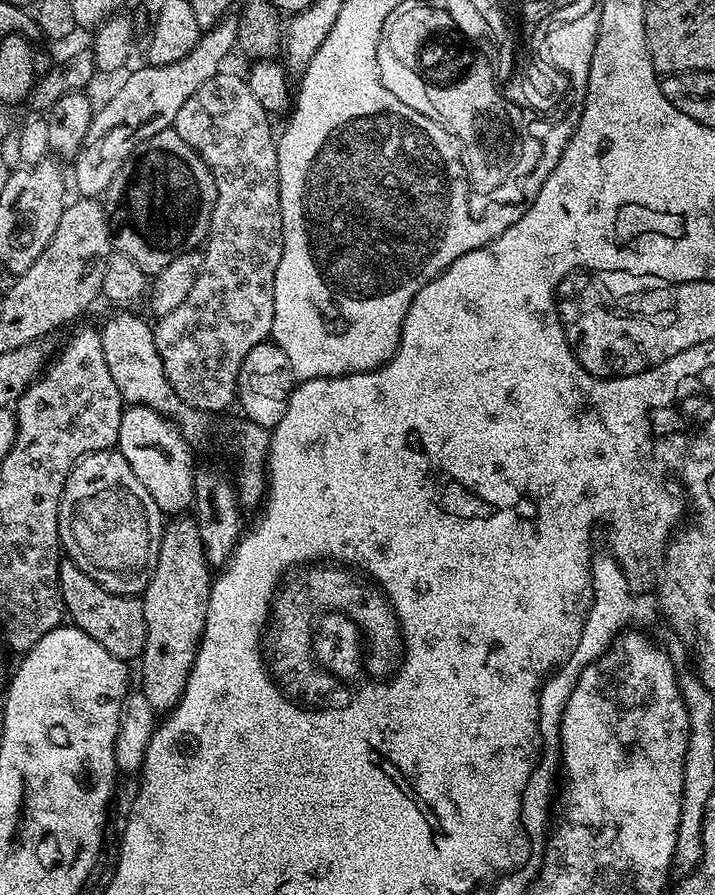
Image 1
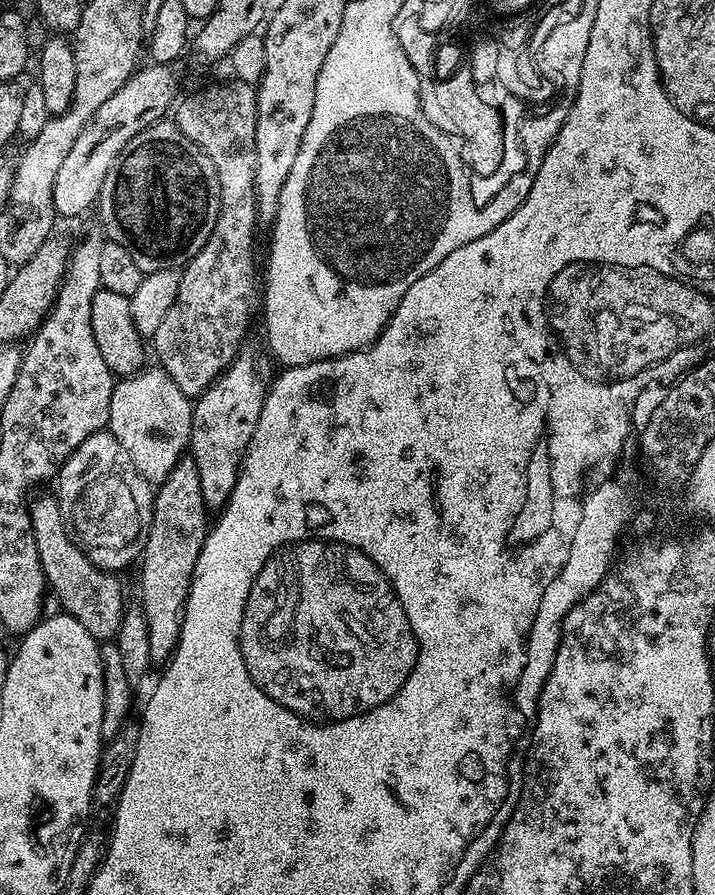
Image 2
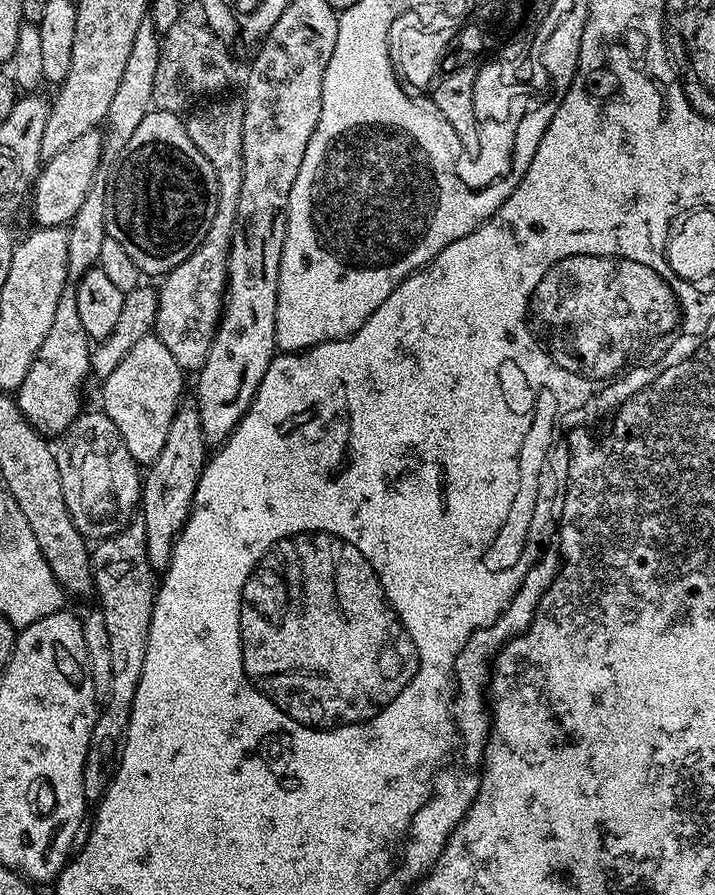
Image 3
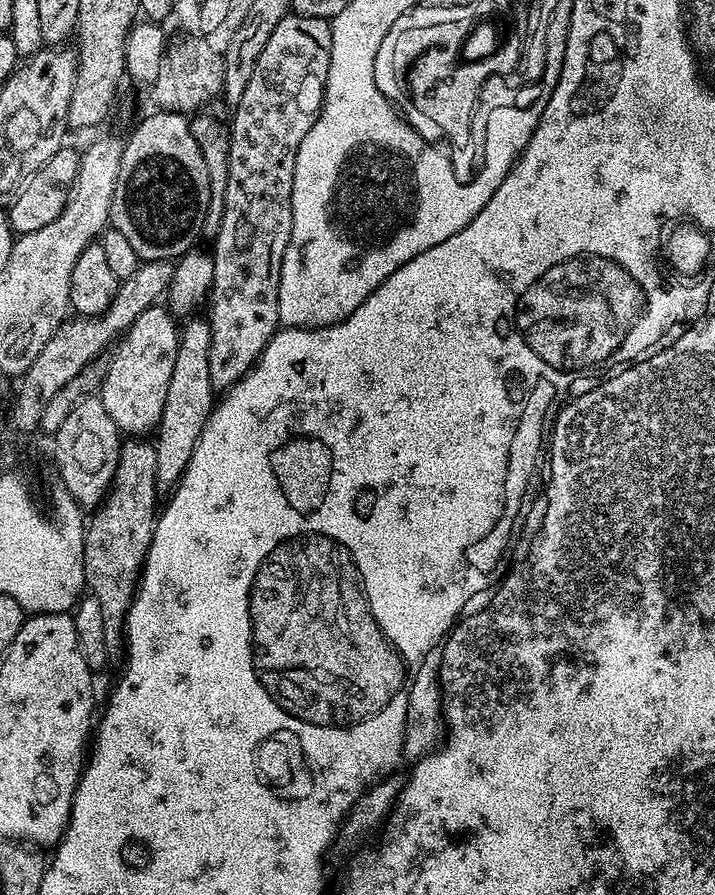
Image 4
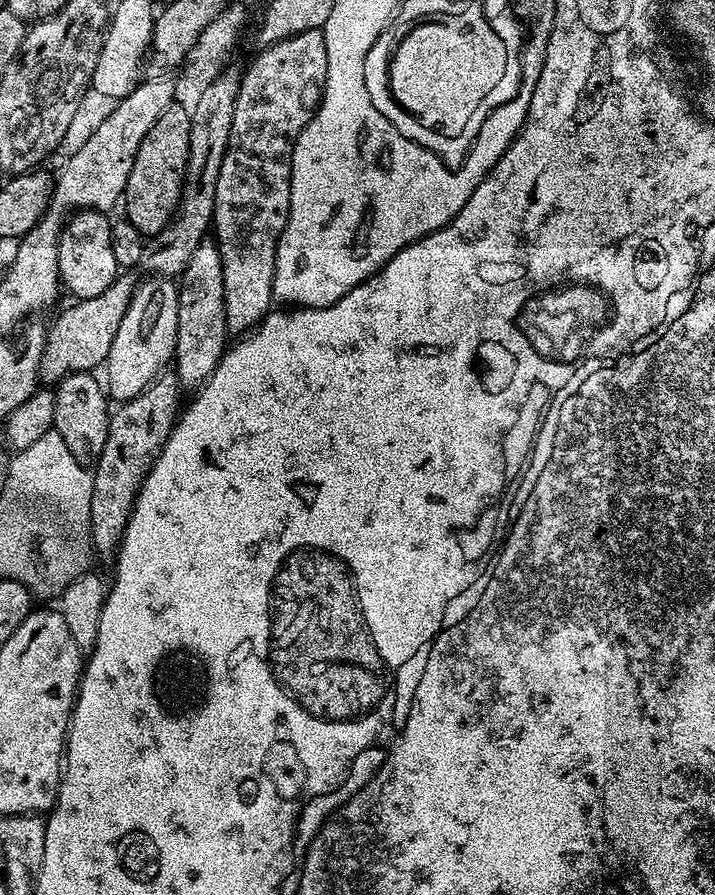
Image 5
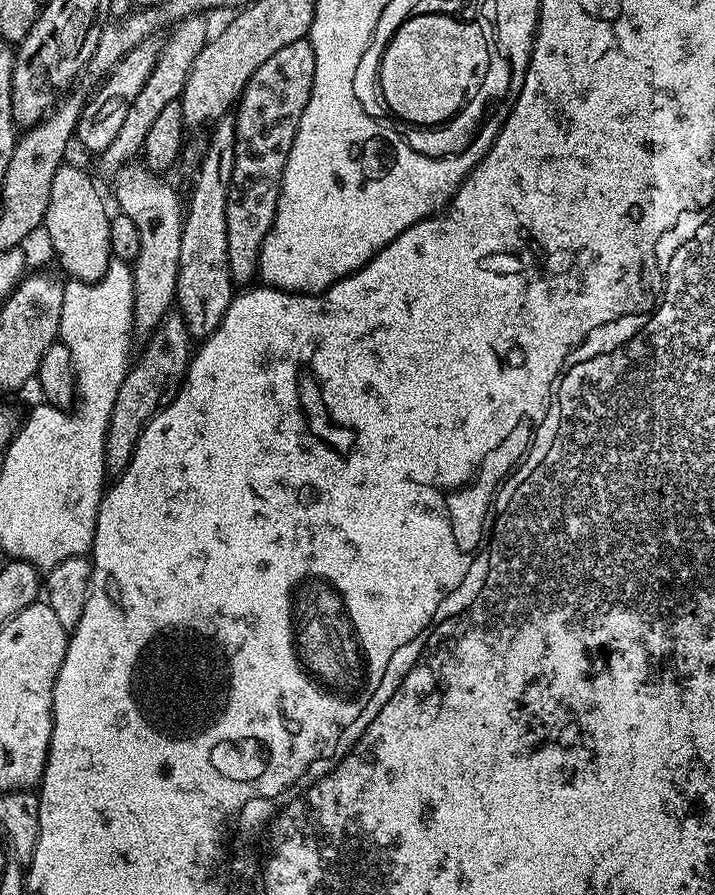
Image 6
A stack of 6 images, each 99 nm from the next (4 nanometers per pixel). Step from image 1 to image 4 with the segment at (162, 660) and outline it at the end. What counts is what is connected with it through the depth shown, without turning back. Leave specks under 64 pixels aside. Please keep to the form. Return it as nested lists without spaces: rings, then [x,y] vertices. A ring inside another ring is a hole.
[[[188,318],[179,329],[180,345],[174,358],[174,370],[170,373],[170,387],[166,389],[166,406],[162,410],[162,418],[154,432],[156,445],[156,486],[160,490],[171,490],[179,484],[186,466],[190,462],[190,454],[194,454],[194,446],[202,434],[202,426],[210,418],[214,407],[214,389],[210,382],[210,326],[207,319]]]

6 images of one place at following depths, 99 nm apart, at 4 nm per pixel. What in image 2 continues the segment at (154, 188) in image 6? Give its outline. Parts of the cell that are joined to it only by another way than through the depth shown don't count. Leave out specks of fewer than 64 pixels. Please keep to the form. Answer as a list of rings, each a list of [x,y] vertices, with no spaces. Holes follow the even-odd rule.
[[[148,366],[134,376],[125,376],[113,387],[107,431],[111,432],[112,437],[120,444],[120,451],[126,457],[127,463],[149,484],[160,485],[174,470],[181,456],[189,451],[192,406],[190,397],[182,394],[182,390],[174,386],[174,378],[170,378],[170,374],[166,374],[159,366]]]

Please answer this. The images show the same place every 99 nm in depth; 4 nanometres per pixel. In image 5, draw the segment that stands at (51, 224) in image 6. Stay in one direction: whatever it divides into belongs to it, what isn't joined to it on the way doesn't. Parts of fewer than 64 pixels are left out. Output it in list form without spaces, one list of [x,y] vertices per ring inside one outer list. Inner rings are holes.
[[[81,210],[65,223],[60,233],[58,270],[60,283],[77,301],[98,298],[116,280],[118,269],[114,262],[114,250],[110,247],[112,220],[105,213]]]

